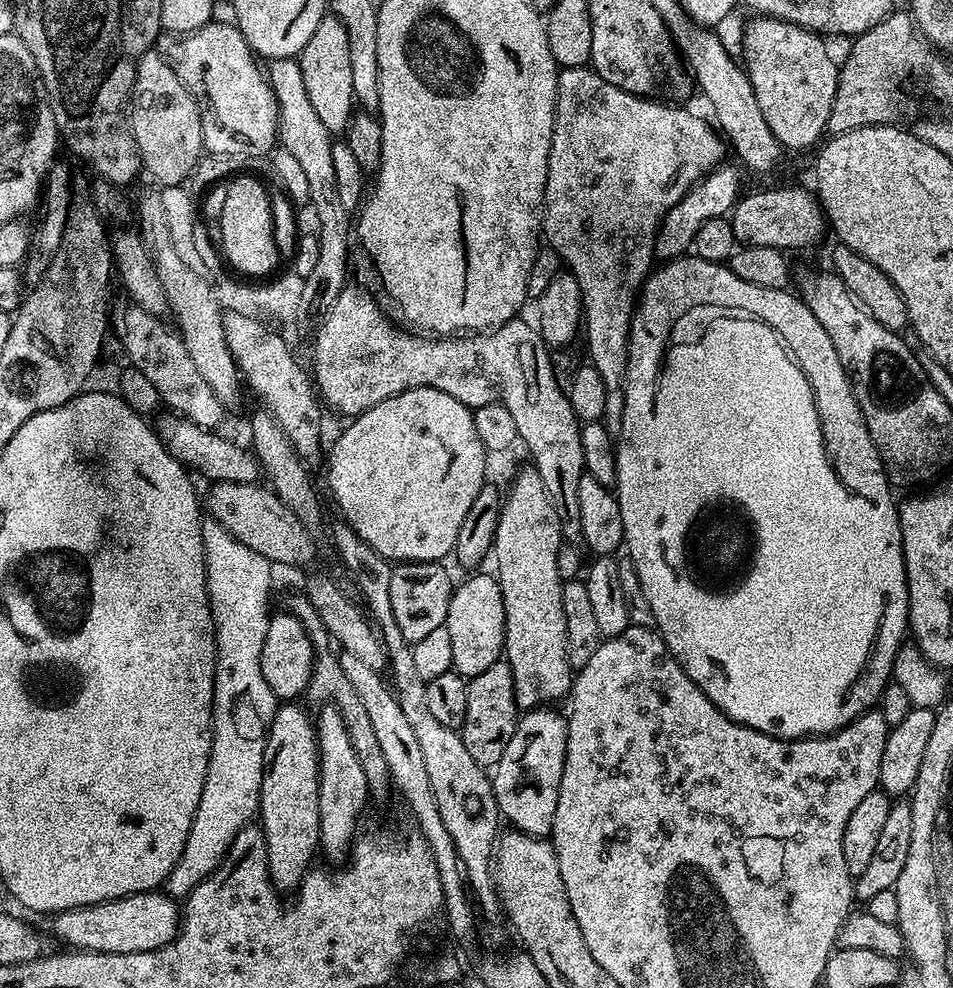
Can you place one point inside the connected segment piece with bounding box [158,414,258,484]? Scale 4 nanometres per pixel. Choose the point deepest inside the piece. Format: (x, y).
(199, 449)

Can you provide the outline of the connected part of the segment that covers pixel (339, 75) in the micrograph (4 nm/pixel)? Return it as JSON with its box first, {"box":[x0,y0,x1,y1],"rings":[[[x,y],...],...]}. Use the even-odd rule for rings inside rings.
{"box":[298,14,354,134],"rings":[[[326,14],[318,22],[318,30],[298,57],[302,70],[302,82],[306,82],[306,94],[314,105],[318,118],[333,134],[340,134],[352,121],[354,101],[350,82],[350,42],[346,38],[346,26],[334,14]]]}

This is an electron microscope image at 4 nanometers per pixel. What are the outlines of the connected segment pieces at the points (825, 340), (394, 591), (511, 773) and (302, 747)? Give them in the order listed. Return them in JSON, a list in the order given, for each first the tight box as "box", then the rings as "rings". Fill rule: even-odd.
[{"box":[614,254,909,740],"rings":[[[685,254],[675,260],[661,263],[645,280],[643,288],[640,289],[636,311],[632,314],[632,329],[628,339],[628,373],[624,383],[624,409],[622,410],[622,430],[618,433],[616,440],[616,483],[614,491],[616,500],[620,503],[622,510],[622,526],[624,527],[624,543],[626,545],[627,559],[631,560],[634,570],[638,574],[638,582],[642,586],[642,592],[646,594],[646,602],[650,602],[650,610],[654,610],[654,620],[656,622],[655,631],[659,632],[664,644],[670,650],[670,654],[682,666],[682,670],[691,678],[696,685],[734,722],[738,722],[747,728],[758,730],[767,736],[777,736],[780,740],[802,740],[814,736],[826,736],[837,732],[844,725],[854,722],[865,712],[875,709],[881,701],[881,693],[884,687],[880,680],[890,680],[892,676],[892,663],[896,661],[896,652],[901,644],[905,643],[906,633],[909,631],[908,622],[908,583],[906,582],[906,570],[904,569],[904,547],[902,546],[902,530],[900,529],[900,514],[897,501],[892,501],[893,485],[890,483],[888,474],[884,470],[884,464],[880,461],[878,450],[870,438],[868,423],[864,421],[864,415],[860,409],[860,403],[856,401],[856,396],[852,393],[852,383],[848,380],[848,371],[842,366],[838,358],[838,350],[834,350],[834,342],[830,342],[830,334],[822,330],[822,322],[814,318],[814,314],[799,295],[791,296],[791,291],[774,290],[773,288],[763,288],[754,286],[738,274],[734,274],[728,264],[715,264],[709,260],[702,259],[695,254]],[[652,379],[664,380],[664,388],[660,388],[660,428],[664,428],[664,440],[661,444],[655,445],[654,463],[660,468],[660,488],[664,488],[664,496],[668,496],[668,512],[664,512],[664,540],[668,540],[668,556],[664,556],[664,540],[660,540],[660,524],[656,524],[656,512],[660,512],[660,500],[652,496],[652,488],[648,488],[647,476],[644,474],[644,466],[650,463],[649,457],[644,456],[644,451],[649,451],[650,445],[645,441],[647,436],[652,436],[652,416],[648,416],[648,408],[652,408]],[[736,492],[744,501],[749,503],[750,510],[754,510],[758,530],[753,538],[741,538],[732,540],[728,534],[724,534],[724,526],[718,526],[714,520],[714,508],[718,500],[723,495]],[[868,496],[880,496],[880,508],[872,508],[872,500]],[[756,544],[756,557],[752,560],[752,568],[732,568],[740,559],[744,552],[751,550]]]},{"box":[390,562,454,644],"rings":[[[400,562],[390,574],[390,606],[394,610],[394,622],[402,630],[402,638],[408,644],[422,642],[422,638],[444,627],[446,614],[450,610],[450,598],[454,579],[440,562]]]},{"box":[492,706,568,838],"rings":[[[545,706],[525,711],[519,717],[514,738],[492,774],[495,800],[503,819],[510,820],[517,831],[541,838],[552,831],[568,741],[567,719],[552,711],[556,710]]]},{"box":[258,703,320,894],"rings":[[[281,703],[268,727],[258,813],[258,824],[268,851],[268,877],[272,879],[272,885],[284,894],[299,889],[305,874],[313,867],[312,855],[317,855],[320,846],[320,749],[316,743],[313,717],[308,708],[298,704]]]}]

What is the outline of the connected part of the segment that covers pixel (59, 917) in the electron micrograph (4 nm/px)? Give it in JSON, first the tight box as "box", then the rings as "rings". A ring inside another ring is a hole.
{"box":[51,890,182,954],"rings":[[[160,890],[139,892],[133,896],[123,896],[117,900],[107,900],[101,904],[91,904],[81,908],[71,908],[65,912],[55,913],[51,917],[52,932],[61,940],[61,945],[72,950],[85,952],[113,952],[114,954],[134,954],[165,948],[180,931],[182,908],[173,897]]]}

